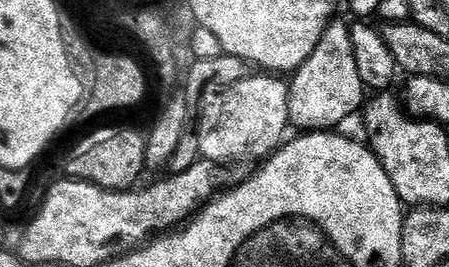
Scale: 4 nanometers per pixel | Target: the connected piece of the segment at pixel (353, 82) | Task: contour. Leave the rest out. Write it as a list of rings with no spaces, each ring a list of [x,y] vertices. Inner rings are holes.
[[[332,21],[323,30],[317,49],[313,49],[308,59],[290,76],[287,88],[290,126],[300,127],[298,129],[300,132],[310,133],[342,128],[339,126],[355,110],[358,112],[364,106],[365,88],[361,81],[361,73],[357,69],[357,57],[353,55],[351,27],[339,22]]]

